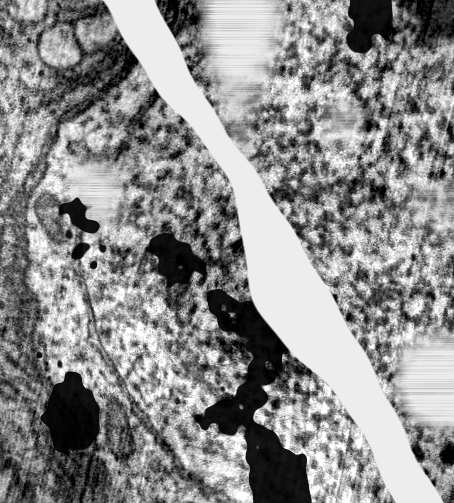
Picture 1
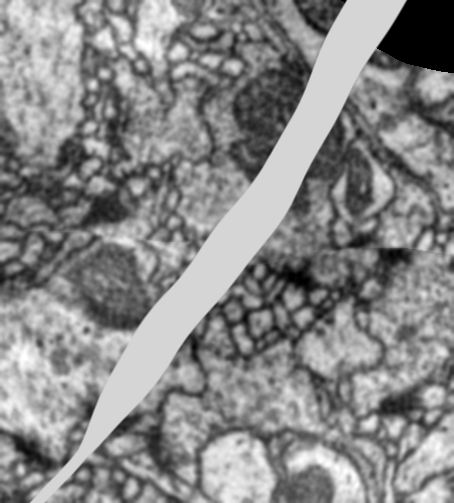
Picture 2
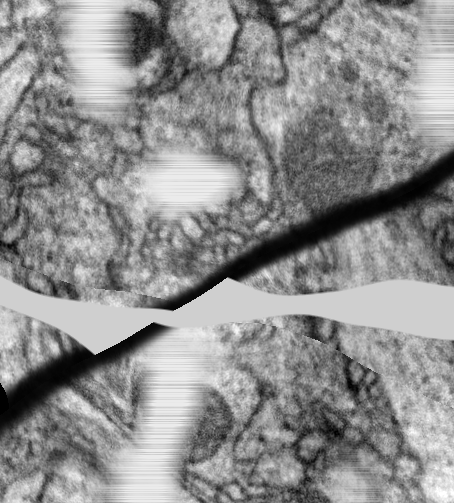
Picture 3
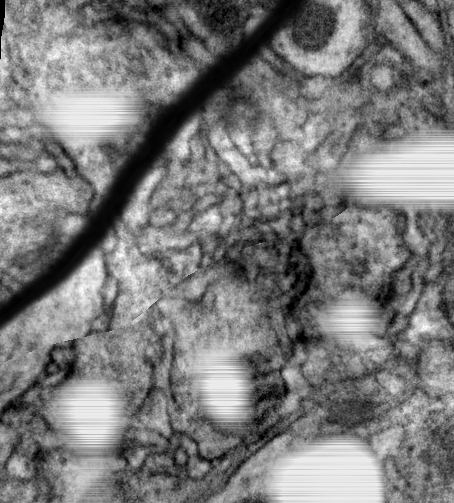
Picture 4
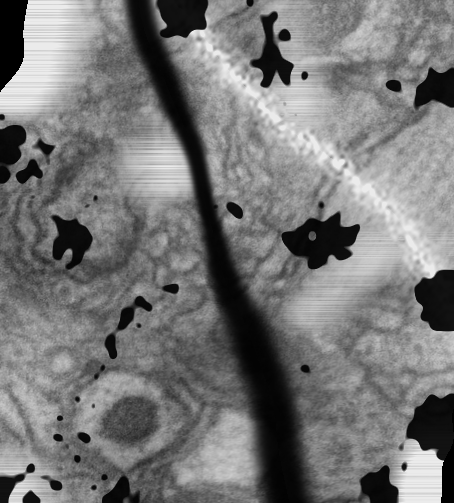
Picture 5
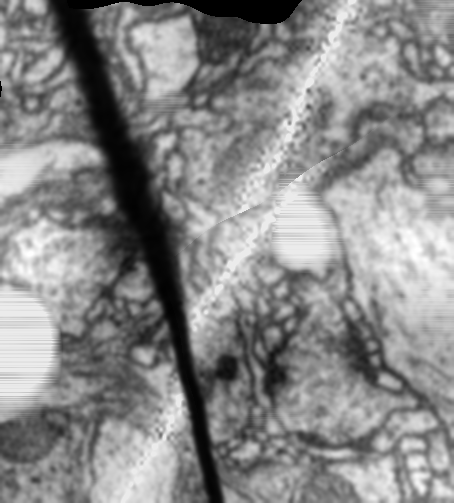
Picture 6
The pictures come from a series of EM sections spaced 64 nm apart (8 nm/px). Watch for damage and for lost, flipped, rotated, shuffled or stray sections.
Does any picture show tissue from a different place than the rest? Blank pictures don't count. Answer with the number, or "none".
1

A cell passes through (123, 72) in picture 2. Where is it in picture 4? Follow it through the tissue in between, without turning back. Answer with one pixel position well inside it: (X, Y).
(110, 372)

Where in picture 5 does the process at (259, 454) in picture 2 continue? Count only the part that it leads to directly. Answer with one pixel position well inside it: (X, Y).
(235, 453)

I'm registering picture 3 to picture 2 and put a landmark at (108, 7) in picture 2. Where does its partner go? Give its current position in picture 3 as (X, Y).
(386, 476)

